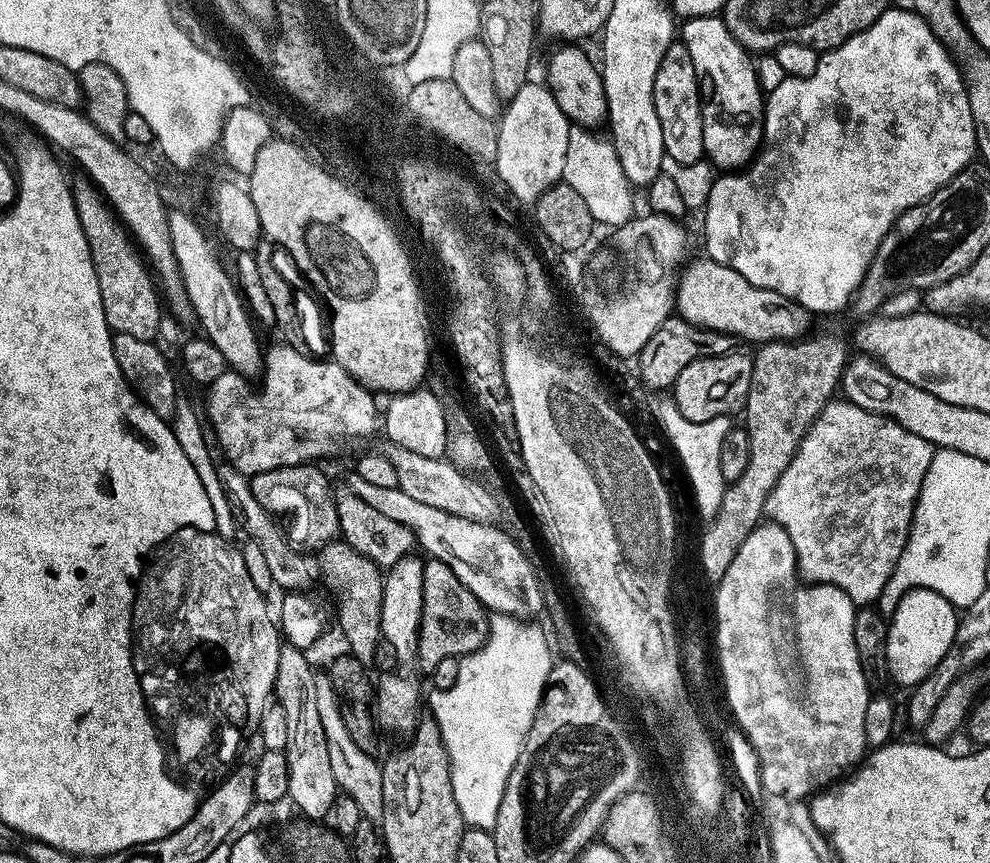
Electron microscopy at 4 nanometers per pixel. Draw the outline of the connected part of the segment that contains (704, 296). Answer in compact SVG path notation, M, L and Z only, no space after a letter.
M691 260L683 265L684 273L682 268L674 288L674 308L680 318L697 328L718 332L729 338L737 336L740 340L753 340L756 346L776 340L799 339L807 333L805 331L812 316L801 304L794 303L777 291L746 282L738 270L717 260Z

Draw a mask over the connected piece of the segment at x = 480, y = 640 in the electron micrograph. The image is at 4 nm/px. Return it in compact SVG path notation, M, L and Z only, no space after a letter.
M429 559L424 565L424 618L416 643L416 660L424 674L431 673L445 658L466 657L477 652L488 639L490 616L480 600L440 560Z

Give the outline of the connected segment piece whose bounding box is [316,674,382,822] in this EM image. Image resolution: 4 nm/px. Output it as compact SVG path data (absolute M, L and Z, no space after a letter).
M317 675L316 697L322 730L326 734L326 747L330 753L330 771L334 774L337 789L358 802L361 817L372 822L379 821L382 814L382 767L378 760L376 764L377 757L373 753L358 750L354 738L350 738L350 730L346 730L346 722L342 718L340 697L336 695L336 687L328 681L327 675Z

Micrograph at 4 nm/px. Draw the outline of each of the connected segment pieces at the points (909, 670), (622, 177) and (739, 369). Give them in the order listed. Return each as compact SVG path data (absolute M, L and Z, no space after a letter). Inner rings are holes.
M911 588L911 590L896 604L894 614L887 621L887 636L885 638L885 658L887 660L887 675L892 675L900 684L915 686L932 673L942 662L944 655L956 643L956 626L958 623L957 609L942 594L929 588Z
M572 126L568 129L566 142L566 166L562 177L563 183L569 184L586 202L587 209L593 215L595 223L619 226L633 219L632 192L633 185L628 183L626 174L618 162L616 148L611 139L604 140L593 129Z
M728 352L697 358L680 372L672 387L674 393L672 400L686 420L702 423L715 417L732 416L735 415L734 412L739 413L745 409L753 359L749 353L747 355L740 352L726 353Z

